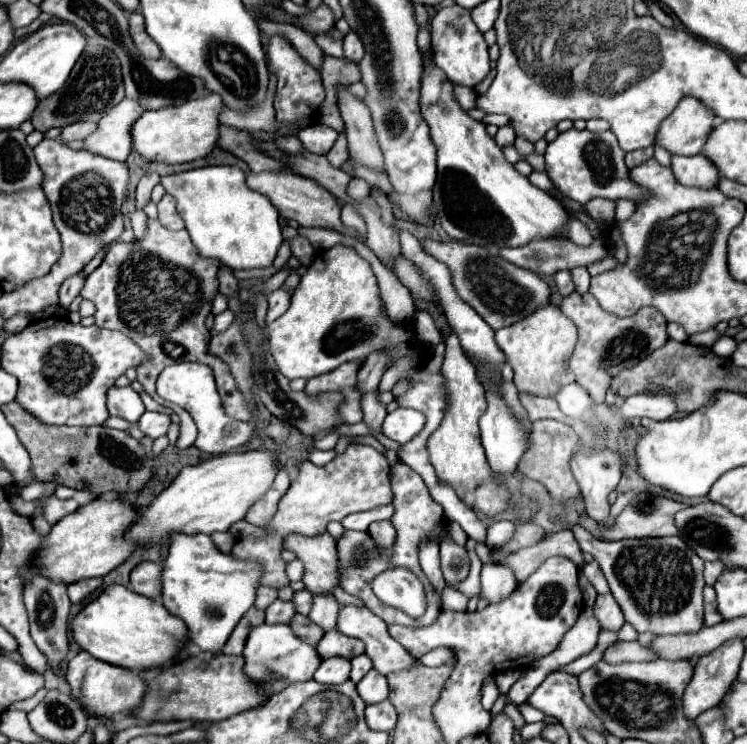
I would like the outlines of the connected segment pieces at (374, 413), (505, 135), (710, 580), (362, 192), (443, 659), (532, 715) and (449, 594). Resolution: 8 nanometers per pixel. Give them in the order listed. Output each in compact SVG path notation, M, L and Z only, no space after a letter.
M378 390L370 392L368 396L362 396L362 412L364 412L364 424L374 432L382 432L382 422L388 412L386 406L378 400Z
M508 124L508 126L502 126L500 130L498 130L498 134L496 134L496 142L500 144L500 146L506 146L506 144L512 144L514 142L514 128Z
M706 562L706 568L704 568L704 580L706 580L706 584L714 584L716 578L722 574L722 570L724 570L722 564Z
M353 178L348 184L348 193L352 198L360 200L368 196L368 184L362 178Z
M438 647L426 653L419 660L424 666L442 666L454 661L454 653L446 647Z
M524 702L520 708L520 714L524 716L524 720L526 722L540 722L540 720L544 720L544 712L540 712L540 710L536 710L532 704L528 704L528 702Z
M446 588L442 592L442 610L454 610L454 612L464 612L468 604L468 598L452 588Z

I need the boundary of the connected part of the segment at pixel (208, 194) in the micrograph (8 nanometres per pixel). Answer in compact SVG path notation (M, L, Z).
M206 166L164 176L162 186L176 198L178 214L202 256L216 258L232 270L266 268L272 264L284 240L278 212L268 196L248 188L246 174L238 166Z

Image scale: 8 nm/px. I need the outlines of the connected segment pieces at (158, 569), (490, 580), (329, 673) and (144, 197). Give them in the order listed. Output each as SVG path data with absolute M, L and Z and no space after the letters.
M140 562L130 572L132 590L148 598L158 598L160 596L160 576L162 576L162 564Z
M484 564L482 566L482 598L488 602L504 600L518 586L514 572L504 564Z
M326 658L314 672L314 680L320 684L342 684L350 678L350 660L346 658Z
M146 174L146 176L140 180L140 184L138 184L138 188L136 188L136 206L138 206L138 210L142 210L144 204L148 204L150 192L152 192L152 188L154 188L158 182L160 182L160 176L158 176L158 174Z

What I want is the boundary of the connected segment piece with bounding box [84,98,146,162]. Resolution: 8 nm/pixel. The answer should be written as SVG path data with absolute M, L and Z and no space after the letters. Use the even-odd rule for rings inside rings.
M124 98L100 120L98 130L88 136L88 140L84 140L86 150L92 150L118 162L126 162L132 150L132 126L144 112L146 108L142 104Z

